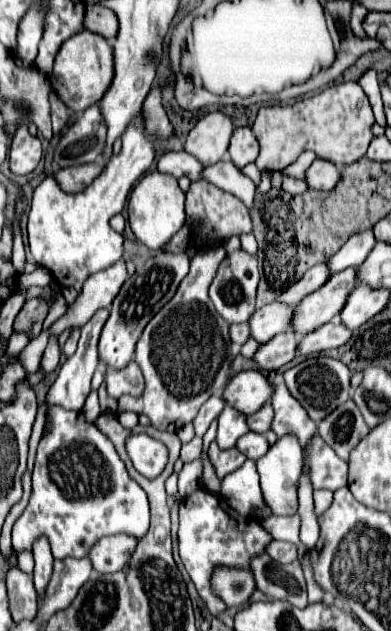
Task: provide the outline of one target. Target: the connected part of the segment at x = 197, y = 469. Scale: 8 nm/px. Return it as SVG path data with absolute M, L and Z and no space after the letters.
M196 459L192 463L184 463L184 467L178 475L180 475L178 477L178 493L184 499L194 489L198 489L202 485L202 463L200 463L200 459Z

